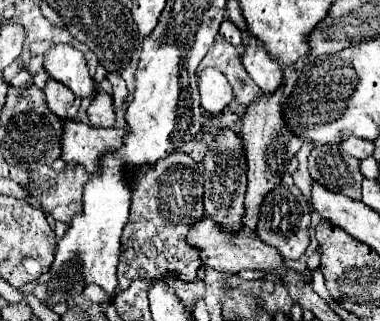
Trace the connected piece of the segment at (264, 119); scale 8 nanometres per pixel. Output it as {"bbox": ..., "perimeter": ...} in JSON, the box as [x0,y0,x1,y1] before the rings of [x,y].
{"bbox":[240,66,302,232],"perimeter":[[[282,66],[282,70],[284,70],[284,82],[276,88],[276,92],[262,94],[254,102],[250,102],[242,116],[240,132],[244,138],[244,148],[246,148],[246,158],[248,158],[248,192],[246,192],[246,200],[244,200],[242,226],[252,232],[256,232],[262,200],[266,198],[266,194],[270,194],[274,188],[280,186],[290,160],[296,156],[296,152],[302,146],[302,140],[298,136],[292,136],[292,132],[286,126],[282,112],[280,112],[284,100],[288,98],[288,92],[292,92],[292,88],[296,84],[296,68]]]}

